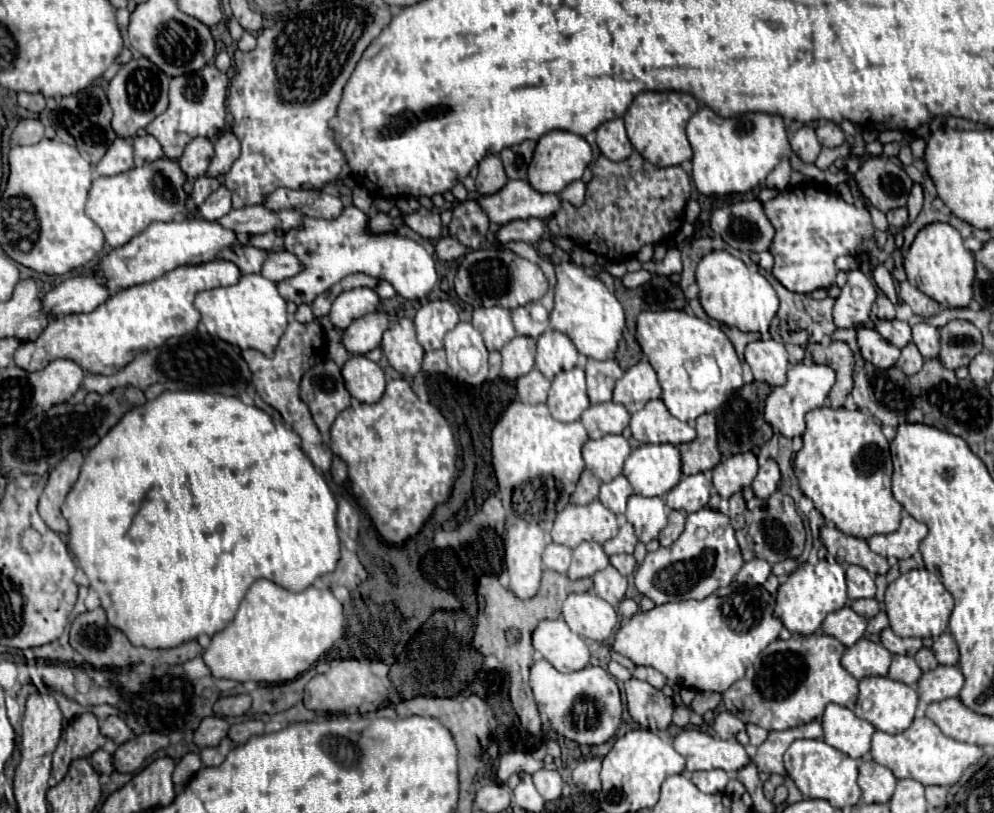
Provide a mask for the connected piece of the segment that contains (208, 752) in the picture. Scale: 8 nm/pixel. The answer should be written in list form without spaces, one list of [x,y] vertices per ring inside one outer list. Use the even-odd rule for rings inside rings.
[[[206,747],[206,749],[202,749],[200,757],[202,757],[204,767],[214,767],[214,765],[220,765],[220,763],[224,761],[224,753],[222,753],[220,749],[216,749],[216,747]]]

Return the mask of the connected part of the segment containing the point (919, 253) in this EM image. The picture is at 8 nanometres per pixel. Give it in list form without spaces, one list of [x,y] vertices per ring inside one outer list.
[[[930,223],[914,239],[904,255],[904,269],[908,281],[922,293],[938,301],[942,307],[968,307],[972,301],[974,283],[974,255],[964,247],[960,233],[948,223]]]

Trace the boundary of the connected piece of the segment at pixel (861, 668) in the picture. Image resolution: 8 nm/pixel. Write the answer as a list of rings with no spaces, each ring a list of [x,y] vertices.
[[[860,639],[842,655],[842,667],[856,679],[886,675],[890,663],[892,663],[892,653],[888,653],[888,649],[870,639]]]

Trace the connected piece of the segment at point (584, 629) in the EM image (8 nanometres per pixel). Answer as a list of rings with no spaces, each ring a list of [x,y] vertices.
[[[570,593],[562,607],[568,627],[584,639],[606,641],[618,625],[618,615],[604,599],[588,593]]]

